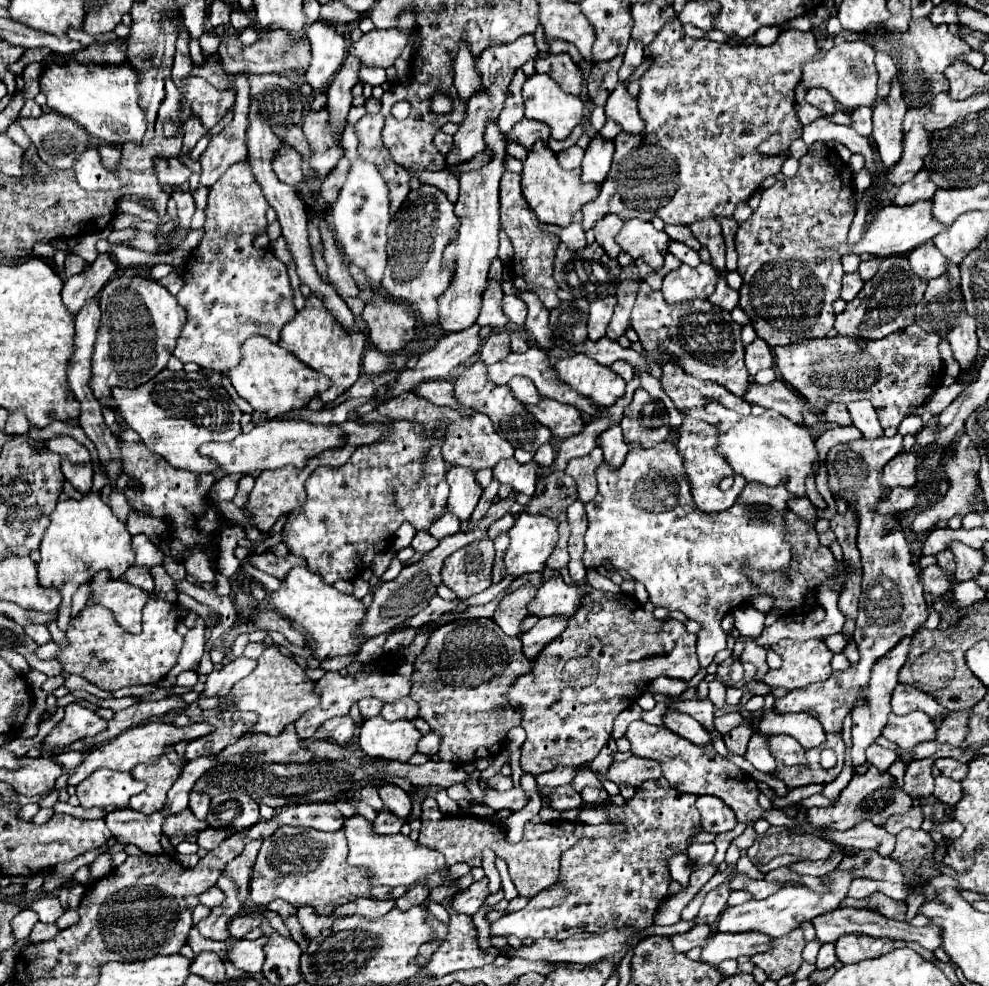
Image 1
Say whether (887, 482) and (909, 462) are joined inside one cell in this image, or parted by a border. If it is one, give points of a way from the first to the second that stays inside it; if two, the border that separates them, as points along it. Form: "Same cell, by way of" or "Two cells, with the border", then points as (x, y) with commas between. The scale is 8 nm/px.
Same cell, by way of (900, 475)

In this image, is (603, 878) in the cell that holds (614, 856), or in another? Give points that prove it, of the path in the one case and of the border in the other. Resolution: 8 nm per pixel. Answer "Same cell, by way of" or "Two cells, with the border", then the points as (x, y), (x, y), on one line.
Same cell, by way of (609, 867)

